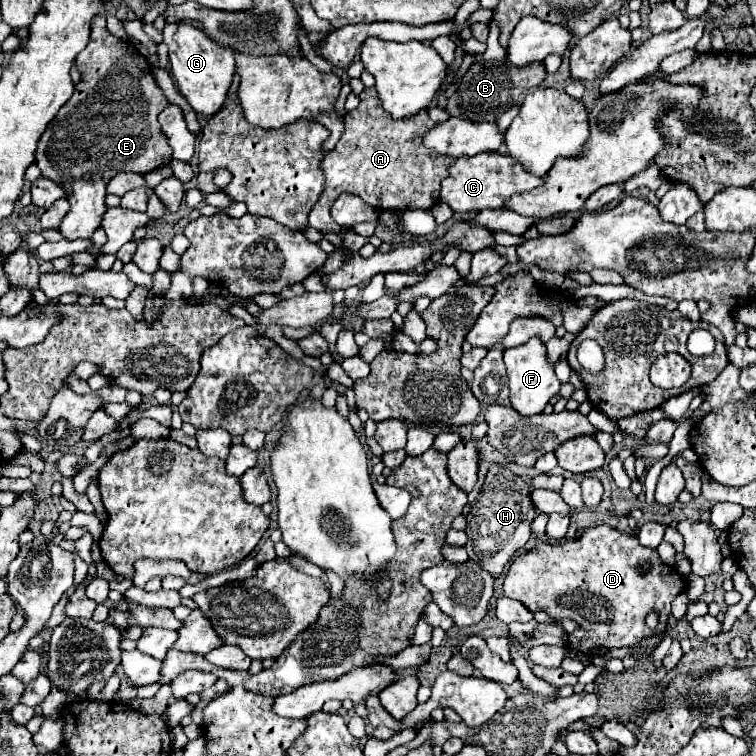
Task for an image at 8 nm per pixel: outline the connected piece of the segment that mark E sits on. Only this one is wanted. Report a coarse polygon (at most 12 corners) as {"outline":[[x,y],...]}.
{"outline":[[94,17],[36,165],[90,239],[118,173],[172,159],[150,63]]}

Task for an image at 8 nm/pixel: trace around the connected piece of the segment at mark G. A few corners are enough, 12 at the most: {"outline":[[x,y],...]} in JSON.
{"outline":[[166,25],[170,73],[202,117],[216,115],[236,49]]}

